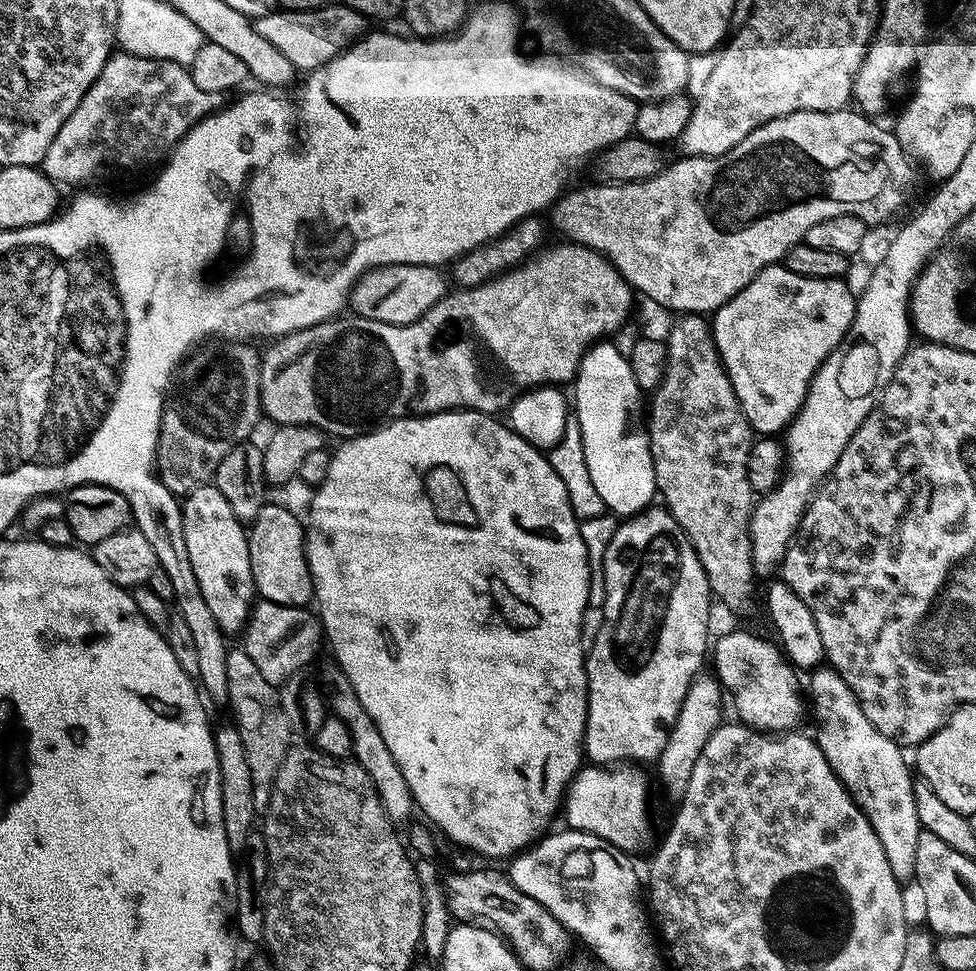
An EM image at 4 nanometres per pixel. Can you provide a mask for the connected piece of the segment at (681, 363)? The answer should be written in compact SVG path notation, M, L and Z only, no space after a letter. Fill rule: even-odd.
M680 314L672 321L672 329L666 341L668 346L668 361L666 362L666 374L662 382L656 387L656 391L651 393L652 409L646 412L646 429L649 438L649 448L652 451L654 478L656 479L656 490L663 507L667 508L669 514L678 522L678 526L686 534L686 538L692 544L692 549L696 551L698 562L702 564L702 570L708 579L708 590L713 597L716 596L732 612L737 612L740 616L748 616L752 612L752 591L756 584L752 581L754 569L752 567L752 543L750 542L750 530L748 523L752 520L752 509L754 507L754 493L750 486L750 478L746 470L748 461L748 450L750 447L750 429L748 420L742 414L738 398L730 386L730 378L724 373L724 367L720 364L720 355L716 352L716 347L712 341L712 330L709 321L700 314Z

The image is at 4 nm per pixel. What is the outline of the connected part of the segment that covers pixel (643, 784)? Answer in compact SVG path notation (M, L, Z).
M584 766L572 779L562 801L562 820L574 831L589 832L604 839L621 851L632 854L648 840L652 832L652 820L648 817L648 776L640 766Z

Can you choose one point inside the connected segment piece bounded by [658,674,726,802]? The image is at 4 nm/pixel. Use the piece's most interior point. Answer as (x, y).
(700, 715)

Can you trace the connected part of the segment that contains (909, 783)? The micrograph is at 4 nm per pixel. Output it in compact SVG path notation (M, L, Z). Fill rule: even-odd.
M821 666L809 676L812 676L808 680L808 692L812 695L810 716L812 712L813 718L820 723L814 731L816 744L870 822L874 834L878 834L878 842L882 842L882 850L886 850L886 862L890 862L894 878L901 882L911 881L916 874L914 854L918 851L918 834L922 826L914 807L914 776L909 761L908 764L904 761L901 745L879 732L870 718L866 718L850 686L846 686L831 666Z

